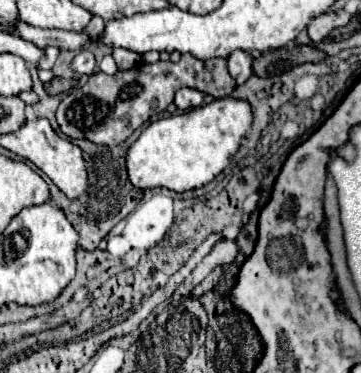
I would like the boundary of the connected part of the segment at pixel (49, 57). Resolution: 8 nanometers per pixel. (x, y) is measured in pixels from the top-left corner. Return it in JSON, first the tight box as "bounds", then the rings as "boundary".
{"bounds":[37,47,60,70],"boundary":[[[48,47],[47,50],[43,52],[43,58],[37,62],[37,68],[39,68],[39,70],[51,70],[59,54],[60,50],[57,47]]]}

